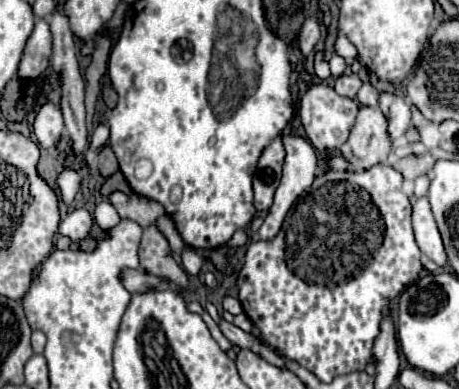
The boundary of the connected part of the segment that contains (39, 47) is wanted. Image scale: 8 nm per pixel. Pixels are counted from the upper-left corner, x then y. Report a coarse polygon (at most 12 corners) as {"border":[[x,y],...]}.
{"border":[[36,18],[18,68],[38,78],[52,56],[50,24]]}

